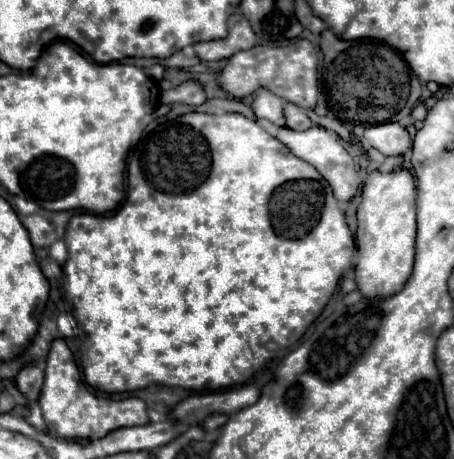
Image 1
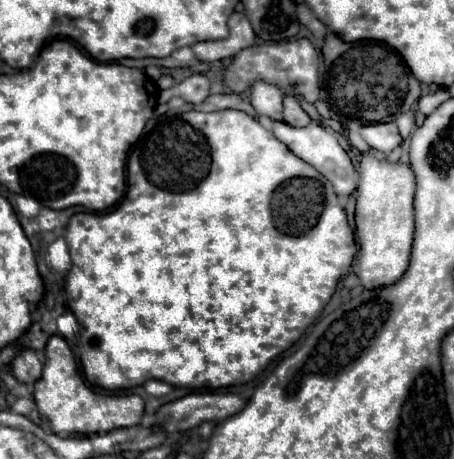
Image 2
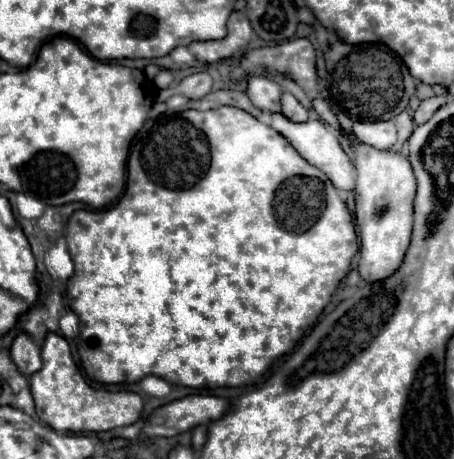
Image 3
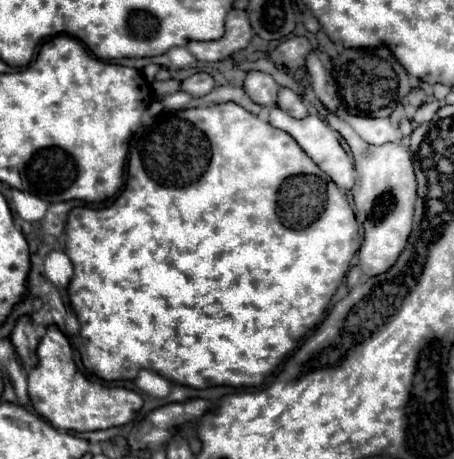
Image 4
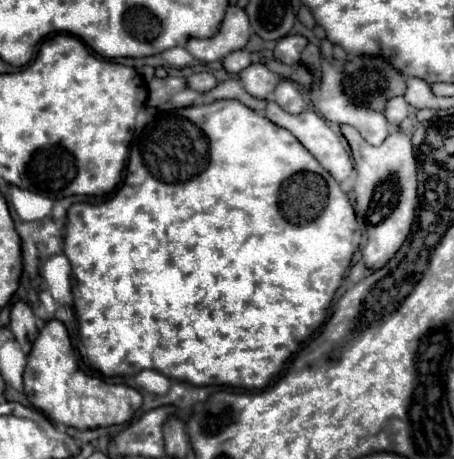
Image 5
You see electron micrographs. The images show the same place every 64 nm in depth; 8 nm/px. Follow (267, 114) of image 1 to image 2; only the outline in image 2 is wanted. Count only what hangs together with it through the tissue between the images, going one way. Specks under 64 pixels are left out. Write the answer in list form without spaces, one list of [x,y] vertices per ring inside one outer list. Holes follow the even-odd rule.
[[[256,82],[250,88],[250,102],[258,116],[282,120],[282,100],[284,100],[284,94],[280,92],[280,88],[276,88],[272,84]]]

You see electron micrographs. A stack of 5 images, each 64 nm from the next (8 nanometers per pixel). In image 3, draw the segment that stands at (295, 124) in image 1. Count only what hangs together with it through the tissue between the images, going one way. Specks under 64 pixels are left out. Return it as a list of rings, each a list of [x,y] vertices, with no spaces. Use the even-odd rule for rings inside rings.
[[[290,92],[282,94],[282,114],[288,116],[288,120],[296,120],[296,122],[304,122],[310,118],[310,112]]]

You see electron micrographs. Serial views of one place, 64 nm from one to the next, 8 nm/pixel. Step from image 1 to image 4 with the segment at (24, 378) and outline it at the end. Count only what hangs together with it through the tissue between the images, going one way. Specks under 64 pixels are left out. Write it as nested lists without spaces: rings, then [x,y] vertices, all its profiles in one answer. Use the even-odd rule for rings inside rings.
[[[20,318],[16,322],[16,328],[14,328],[10,340],[12,340],[14,352],[20,358],[22,366],[26,370],[34,368],[38,364],[38,360],[36,360],[36,348],[40,344],[40,338],[38,338],[38,332],[36,332],[34,324],[28,318]]]

